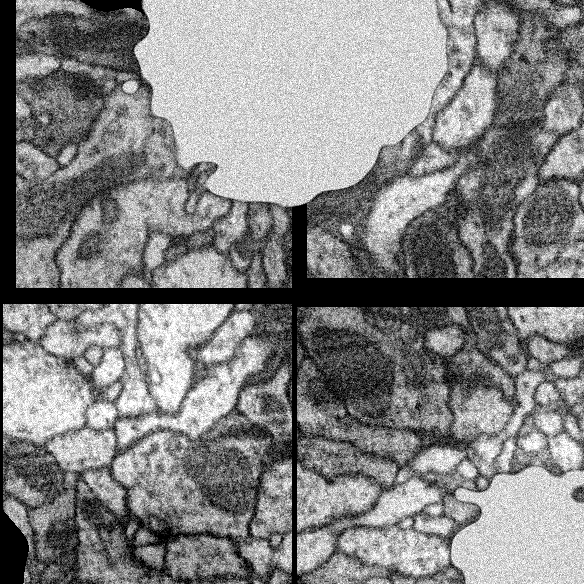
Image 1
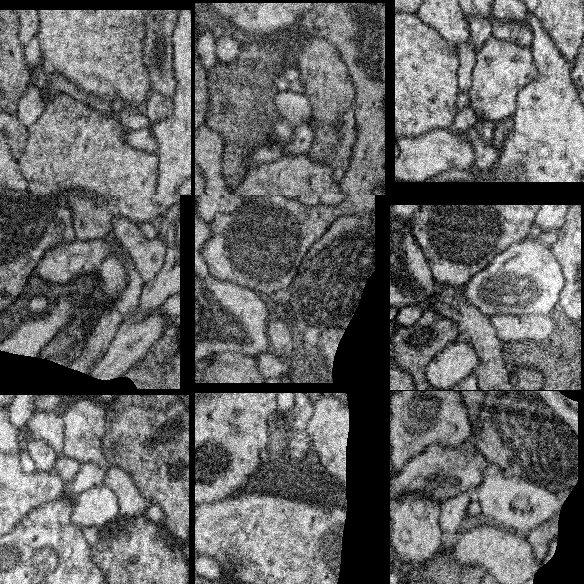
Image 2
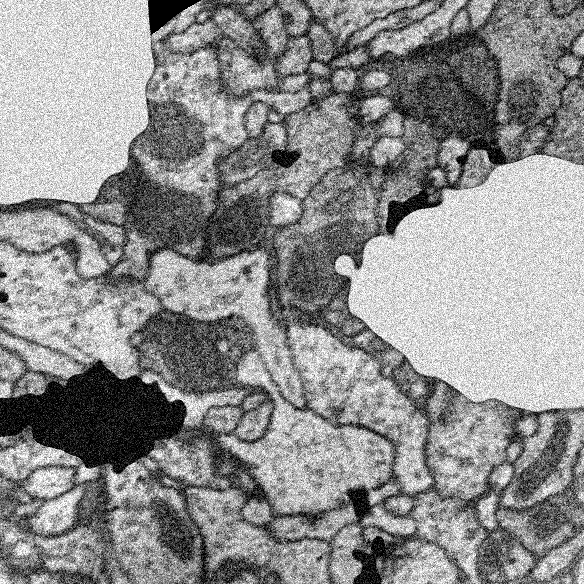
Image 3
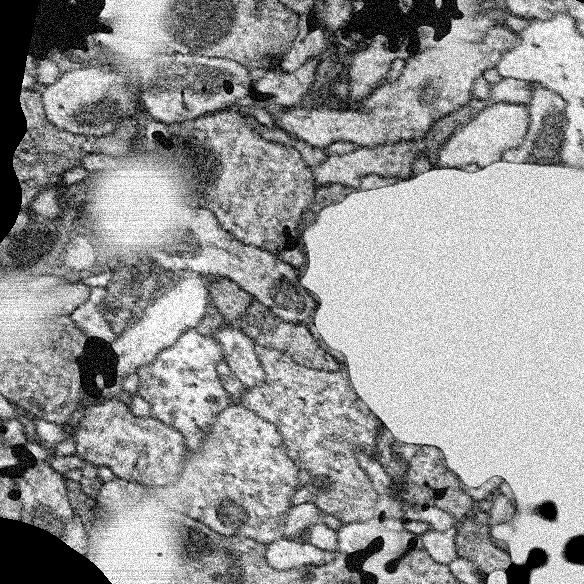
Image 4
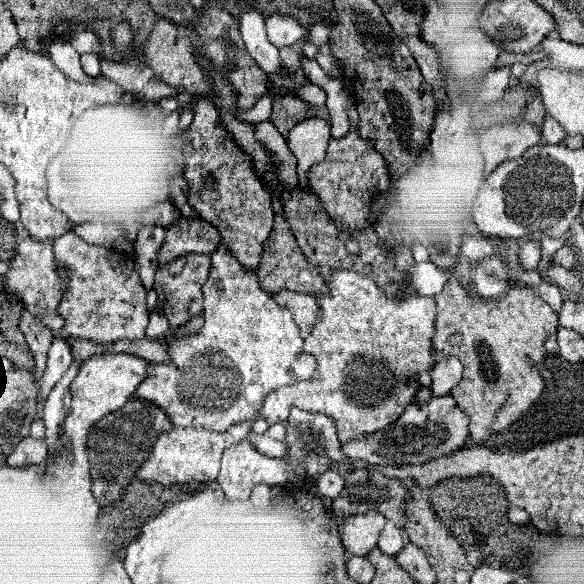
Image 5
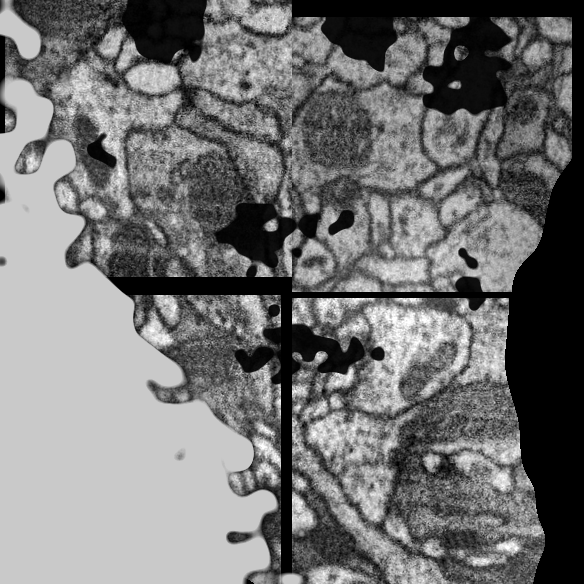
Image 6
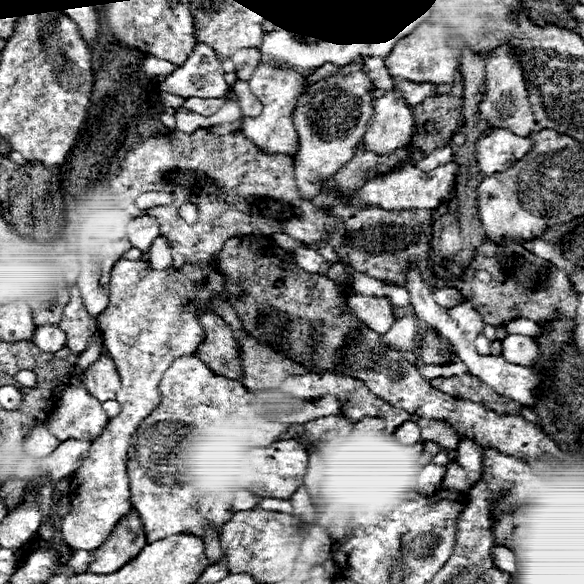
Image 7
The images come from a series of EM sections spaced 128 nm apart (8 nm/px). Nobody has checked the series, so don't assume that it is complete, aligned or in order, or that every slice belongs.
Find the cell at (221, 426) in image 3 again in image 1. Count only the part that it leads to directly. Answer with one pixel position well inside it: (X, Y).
(260, 224)

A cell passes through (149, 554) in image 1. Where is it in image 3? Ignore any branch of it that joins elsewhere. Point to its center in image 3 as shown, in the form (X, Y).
(525, 424)

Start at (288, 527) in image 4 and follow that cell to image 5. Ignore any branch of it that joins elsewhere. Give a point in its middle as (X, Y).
(84, 42)

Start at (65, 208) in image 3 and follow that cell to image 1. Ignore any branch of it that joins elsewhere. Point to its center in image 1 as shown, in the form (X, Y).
(434, 158)

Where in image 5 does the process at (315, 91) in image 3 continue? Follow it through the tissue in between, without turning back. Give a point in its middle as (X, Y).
(550, 247)

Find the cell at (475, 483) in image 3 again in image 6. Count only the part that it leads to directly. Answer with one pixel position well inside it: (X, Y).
(372, 135)

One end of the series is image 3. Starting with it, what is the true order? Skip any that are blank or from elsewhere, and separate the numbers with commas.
3, 1, 6, 7, 5, 2, 4

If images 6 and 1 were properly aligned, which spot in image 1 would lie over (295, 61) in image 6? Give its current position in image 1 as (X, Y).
(285, 539)

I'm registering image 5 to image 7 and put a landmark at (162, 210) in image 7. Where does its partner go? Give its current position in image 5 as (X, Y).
(453, 371)

